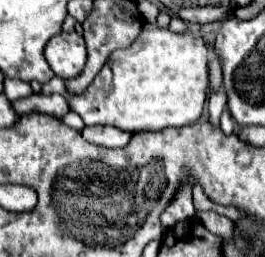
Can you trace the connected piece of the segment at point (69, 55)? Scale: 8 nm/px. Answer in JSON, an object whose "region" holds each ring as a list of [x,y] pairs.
{"region":[[[61,32],[53,36],[45,46],[45,58],[59,78],[69,80],[79,76],[87,60],[83,36],[79,36],[77,32]]]}

